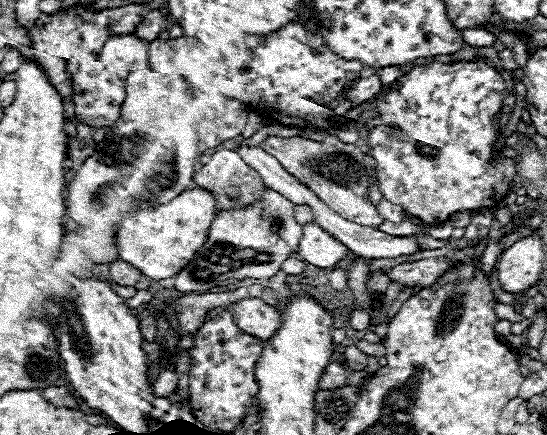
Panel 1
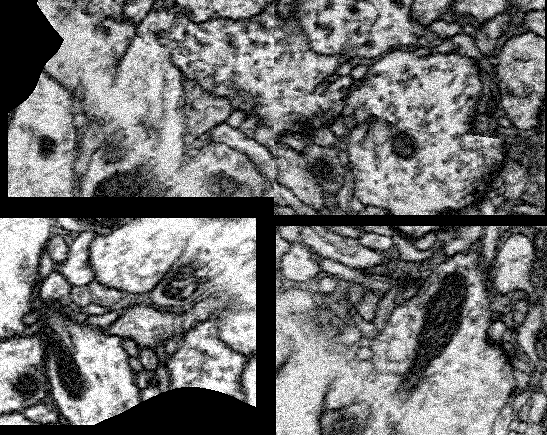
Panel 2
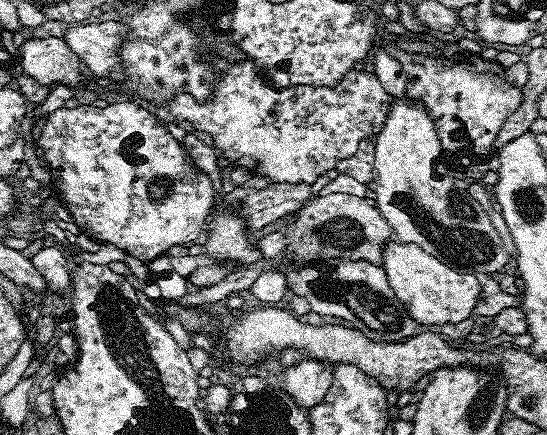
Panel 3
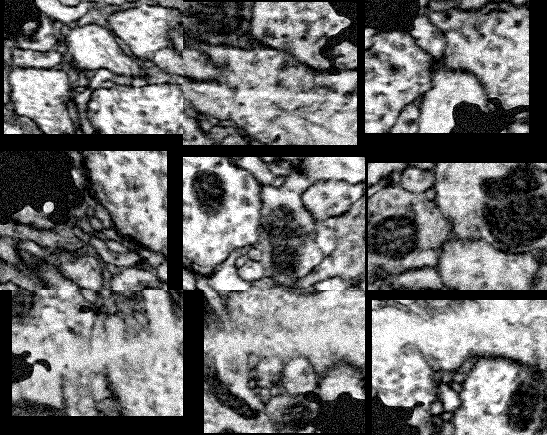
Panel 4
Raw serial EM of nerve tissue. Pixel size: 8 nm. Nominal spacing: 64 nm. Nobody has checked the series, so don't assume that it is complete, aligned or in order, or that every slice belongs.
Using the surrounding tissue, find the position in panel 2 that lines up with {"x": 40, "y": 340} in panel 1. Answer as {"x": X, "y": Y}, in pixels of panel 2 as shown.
{"x": 24, "y": 360}

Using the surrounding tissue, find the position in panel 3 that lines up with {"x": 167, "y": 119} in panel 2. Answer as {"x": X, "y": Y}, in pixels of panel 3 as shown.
{"x": 389, "y": 172}

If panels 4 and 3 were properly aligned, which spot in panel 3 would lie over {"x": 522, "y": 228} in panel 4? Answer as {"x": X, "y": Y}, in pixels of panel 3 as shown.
{"x": 471, "y": 256}

